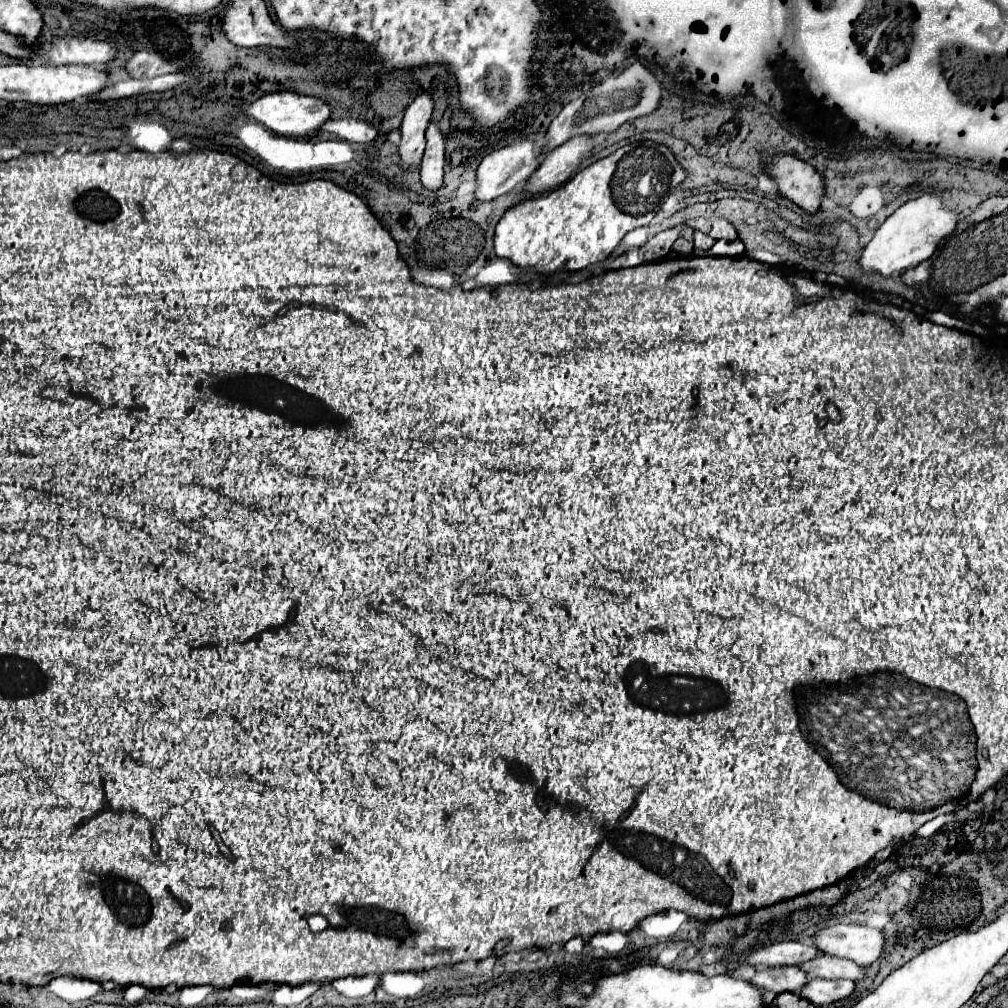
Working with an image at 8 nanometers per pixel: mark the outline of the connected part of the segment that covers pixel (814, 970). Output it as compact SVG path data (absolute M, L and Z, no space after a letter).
M819 955L817 959L803 963L801 969L809 977L821 977L821 979L851 979L855 983L863 981L869 973L867 967L857 965L851 959L841 959L833 955Z

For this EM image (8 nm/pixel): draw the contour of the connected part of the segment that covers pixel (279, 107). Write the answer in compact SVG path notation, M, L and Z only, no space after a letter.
M281 91L281 93L269 93L251 103L245 111L245 115L259 121L263 127L273 131L281 137L313 137L321 127L331 119L331 105L319 97L301 95L293 91Z

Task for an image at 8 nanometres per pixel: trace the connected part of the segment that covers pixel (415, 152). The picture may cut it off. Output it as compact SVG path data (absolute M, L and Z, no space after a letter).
M421 91L405 111L405 125L401 123L399 155L401 161L407 165L413 165L423 155L425 129L431 121L431 111L433 111L431 95L433 95L431 91Z

